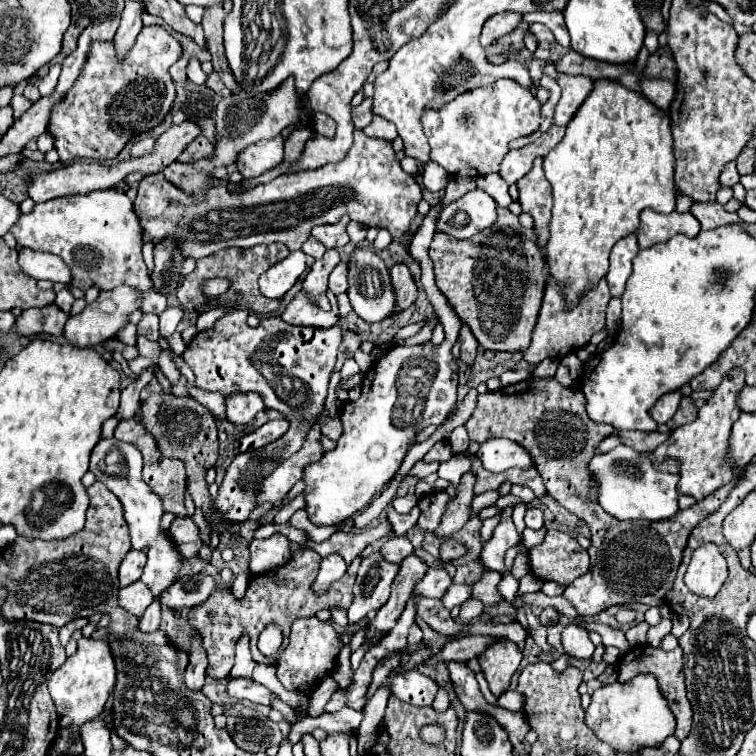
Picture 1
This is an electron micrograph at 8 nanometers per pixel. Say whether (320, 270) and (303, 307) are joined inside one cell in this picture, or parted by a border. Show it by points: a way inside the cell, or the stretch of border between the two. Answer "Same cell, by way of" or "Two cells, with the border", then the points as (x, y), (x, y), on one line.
Two cells, with the border (302, 292), (310, 295), (310, 299), (313, 301), (313, 304), (317, 305), (317, 308), (327, 311), (330, 309), (330, 304), (326, 297), (328, 289)

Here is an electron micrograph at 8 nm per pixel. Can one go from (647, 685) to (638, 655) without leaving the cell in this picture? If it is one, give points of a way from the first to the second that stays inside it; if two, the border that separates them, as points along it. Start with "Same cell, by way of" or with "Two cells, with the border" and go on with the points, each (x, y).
Two cells, with the border (617, 681), (625, 683), (632, 680), (635, 676), (644, 673), (653, 674), (673, 716)

